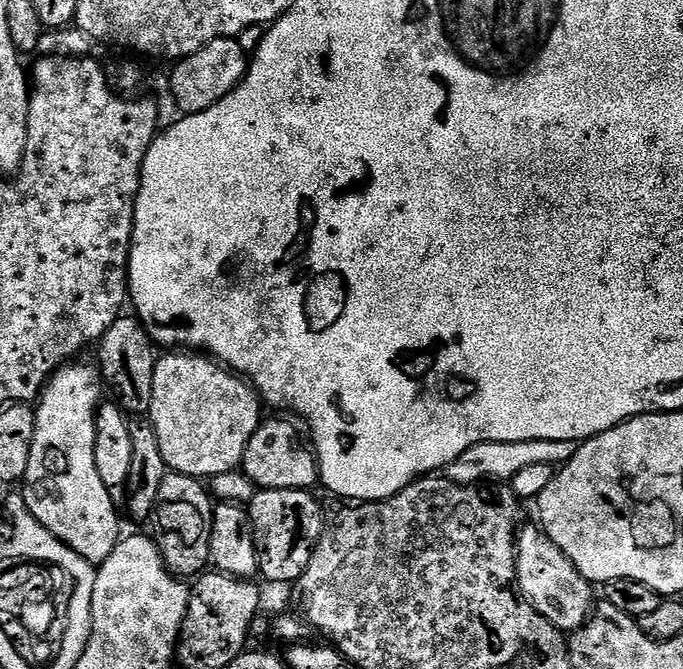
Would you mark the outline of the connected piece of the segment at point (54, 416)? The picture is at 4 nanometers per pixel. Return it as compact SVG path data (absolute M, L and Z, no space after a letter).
M69 362L52 373L44 385L35 405L36 429L34 442L30 446L30 466L22 481L22 495L34 518L46 530L50 530L65 546L72 548L93 566L99 566L122 539L120 520L116 517L113 493L102 482L98 466L94 466L94 434L96 433L96 410L102 403L102 377L99 367L92 364Z

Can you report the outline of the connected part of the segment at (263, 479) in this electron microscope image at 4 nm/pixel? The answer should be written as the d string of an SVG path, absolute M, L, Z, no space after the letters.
M265 419L260 428L254 430L244 451L242 470L246 478L250 478L250 482L254 482L257 489L315 489L320 478L320 466L309 441L305 437L304 440L300 437L299 430L290 421Z

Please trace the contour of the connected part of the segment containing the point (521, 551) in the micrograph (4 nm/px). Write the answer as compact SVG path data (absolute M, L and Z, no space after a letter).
M539 526L519 529L516 537L516 584L519 595L534 610L538 610L542 618L549 620L565 634L575 632L592 615L593 585L586 578L582 578L582 574L578 574L574 562L570 562L570 558L566 558L566 554L562 554L562 550L554 546L554 542L550 542L544 529Z

